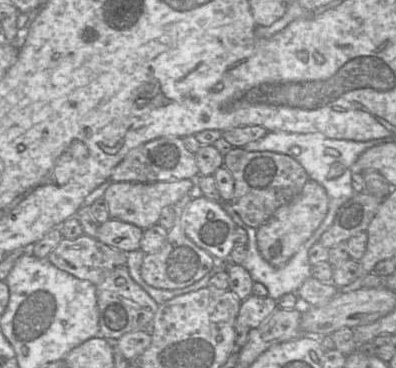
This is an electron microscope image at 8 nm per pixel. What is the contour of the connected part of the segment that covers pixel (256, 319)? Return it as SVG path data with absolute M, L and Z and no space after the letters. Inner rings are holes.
M251 294L242 300L235 323L236 343L233 352L239 352L247 342L250 330L258 327L277 306L277 301L269 296Z

